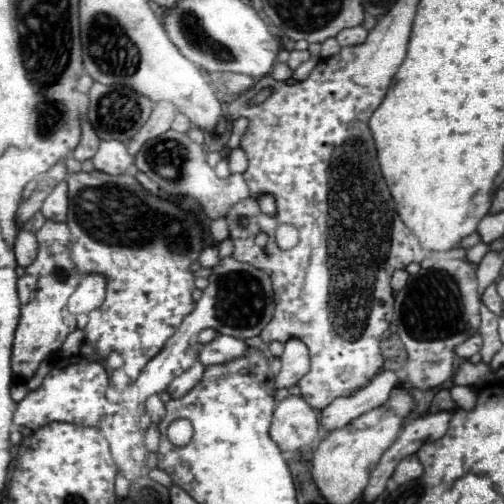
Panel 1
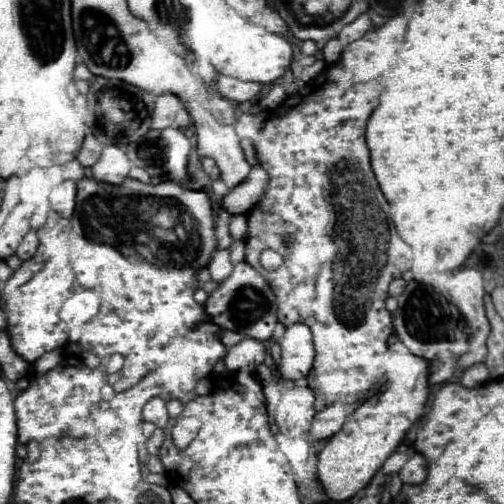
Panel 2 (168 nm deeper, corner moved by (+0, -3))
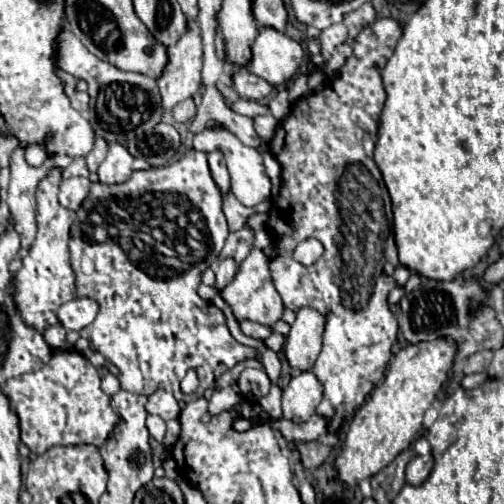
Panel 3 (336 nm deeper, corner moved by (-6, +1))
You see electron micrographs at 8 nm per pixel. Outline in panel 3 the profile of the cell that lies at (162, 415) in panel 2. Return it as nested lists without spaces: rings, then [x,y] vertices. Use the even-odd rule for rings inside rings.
[[[160,389],[156,393],[152,393],[148,397],[148,403],[146,403],[146,411],[150,415],[158,415],[162,417],[164,421],[170,421],[170,419],[176,419],[180,415],[180,405],[178,401],[174,399],[172,393]]]

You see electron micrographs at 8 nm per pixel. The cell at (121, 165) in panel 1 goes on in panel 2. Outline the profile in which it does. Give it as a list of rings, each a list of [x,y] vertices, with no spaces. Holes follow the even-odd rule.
[[[106,145],[102,149],[100,159],[92,165],[94,177],[98,181],[108,181],[108,183],[122,183],[128,173],[132,169],[132,163],[126,155],[126,151],[122,151],[118,145]]]

